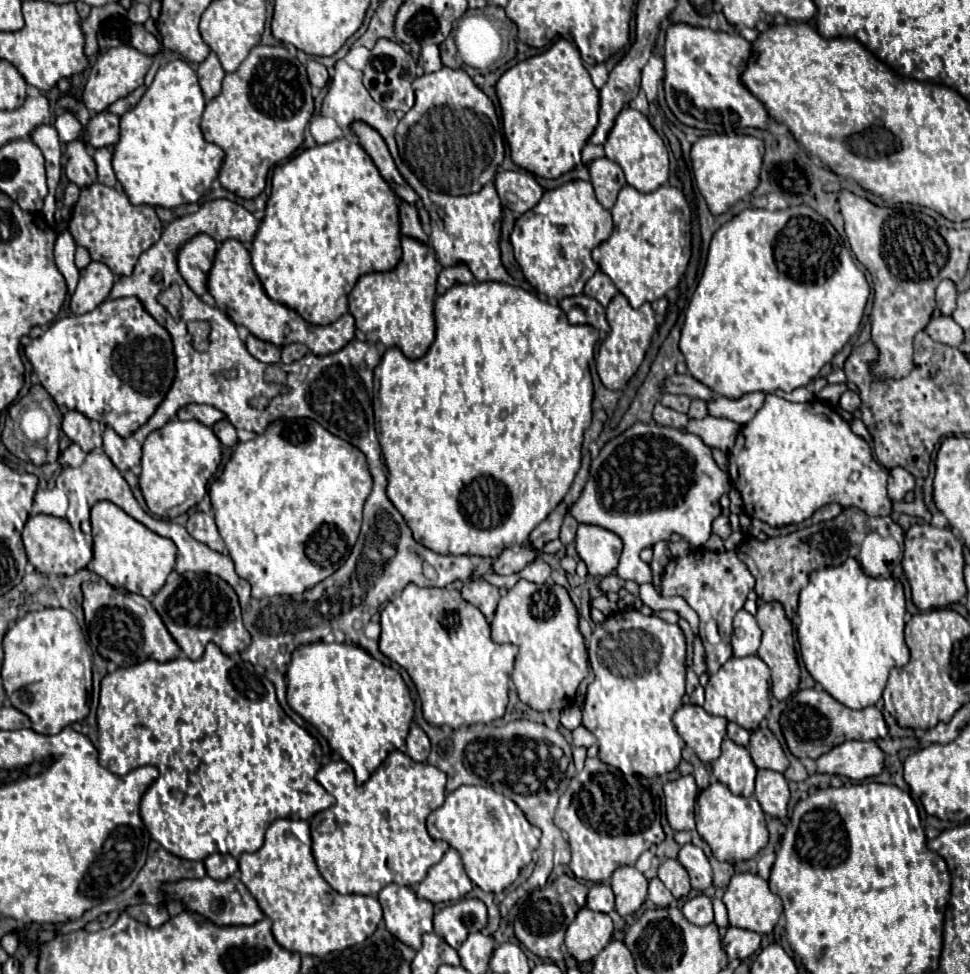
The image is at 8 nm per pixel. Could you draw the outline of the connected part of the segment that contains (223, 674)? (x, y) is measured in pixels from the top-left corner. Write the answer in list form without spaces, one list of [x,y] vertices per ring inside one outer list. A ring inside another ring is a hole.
[[[208,644],[210,652],[208,656],[202,656],[198,660],[190,660],[190,658],[174,658],[168,662],[156,662],[156,660],[144,660],[136,666],[130,668],[118,668],[112,674],[106,674],[102,678],[100,684],[100,704],[97,709],[97,728],[98,742],[97,750],[100,752],[100,764],[104,768],[108,768],[114,774],[128,774],[130,770],[138,768],[138,766],[156,766],[160,770],[160,778],[146,790],[144,800],[140,802],[140,816],[142,822],[146,824],[150,836],[162,844],[170,854],[178,856],[178,858],[186,858],[186,860],[204,860],[208,854],[220,852],[221,854],[232,854],[234,858],[240,858],[242,852],[256,852],[262,848],[264,844],[264,832],[266,828],[276,820],[276,818],[290,818],[290,820],[308,820],[312,818],[316,812],[328,810],[336,800],[316,782],[316,772],[320,770],[320,758],[322,758],[322,750],[320,744],[304,730],[300,728],[292,718],[288,718],[284,714],[284,710],[280,708],[276,694],[274,694],[274,686],[272,682],[262,676],[256,674],[254,666],[244,664],[244,662],[234,662],[230,658],[230,672],[228,672],[228,656],[222,656],[222,652],[216,648],[214,656],[212,656],[212,646]],[[208,658],[224,658],[226,666],[222,666],[222,660],[218,660],[220,666],[216,666],[212,660]]]

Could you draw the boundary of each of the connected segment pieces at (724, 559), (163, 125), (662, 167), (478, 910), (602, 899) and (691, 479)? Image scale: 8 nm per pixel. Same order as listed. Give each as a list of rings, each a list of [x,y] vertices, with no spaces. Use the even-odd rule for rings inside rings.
[[[694,548],[684,558],[672,558],[662,576],[662,596],[682,596],[688,606],[700,616],[700,638],[706,650],[706,666],[708,672],[714,674],[730,656],[730,636],[732,636],[732,618],[744,606],[748,592],[754,588],[754,576],[746,568],[746,564],[736,556],[736,552],[712,552],[708,548]],[[708,620],[716,620],[720,632],[720,644],[710,644],[704,636],[704,624]]]
[[[172,60],[160,66],[154,82],[148,86],[140,102],[120,116],[120,140],[112,150],[112,168],[118,182],[128,194],[132,204],[176,208],[188,202],[198,202],[210,190],[210,184],[218,178],[220,164],[224,160],[222,148],[206,142],[200,130],[200,118],[204,112],[204,96],[196,84],[196,72],[184,60]]]
[[[624,108],[614,120],[614,126],[604,142],[604,150],[606,158],[618,162],[618,166],[626,174],[626,182],[636,190],[654,192],[668,182],[668,150],[642,112],[634,108]]]
[[[462,898],[434,914],[434,932],[452,948],[460,948],[470,932],[480,932],[486,924],[486,904],[478,898]]]
[[[594,884],[586,898],[586,908],[594,912],[610,912],[614,908],[614,894],[608,884]]]
[[[636,422],[626,432],[606,442],[600,454],[592,460],[588,484],[584,486],[580,500],[570,508],[570,514],[582,524],[594,524],[610,532],[616,532],[624,542],[616,574],[624,580],[644,584],[652,582],[652,574],[650,566],[640,560],[640,550],[652,548],[660,540],[668,540],[672,532],[680,534],[692,546],[704,546],[712,534],[712,522],[720,514],[718,500],[730,488],[732,486],[728,474],[718,468],[710,454],[710,448],[698,436],[690,432],[682,434],[678,428],[668,428],[654,422]]]

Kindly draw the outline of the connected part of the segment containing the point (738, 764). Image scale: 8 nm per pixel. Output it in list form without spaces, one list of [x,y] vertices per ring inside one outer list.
[[[732,740],[722,742],[722,754],[712,762],[712,774],[718,782],[726,784],[732,794],[752,796],[756,766],[744,746]]]

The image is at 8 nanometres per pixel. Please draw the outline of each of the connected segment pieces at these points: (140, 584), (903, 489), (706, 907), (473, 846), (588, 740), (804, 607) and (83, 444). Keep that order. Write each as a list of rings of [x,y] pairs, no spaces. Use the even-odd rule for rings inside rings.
[[[102,500],[92,506],[92,536],[94,560],[92,570],[110,586],[126,588],[128,592],[152,598],[166,582],[176,564],[176,544],[170,538],[158,536],[142,522],[128,516],[116,504]]]
[[[904,468],[890,470],[890,478],[887,481],[889,498],[894,502],[900,502],[906,496],[906,492],[910,492],[912,488],[914,488],[914,476],[910,472],[906,472]]]
[[[704,894],[694,896],[694,898],[686,900],[686,904],[682,906],[682,914],[692,924],[706,926],[706,924],[714,922],[714,916],[712,916],[712,900],[708,896],[704,896]]]
[[[460,786],[450,792],[444,804],[430,812],[428,834],[436,840],[448,842],[462,856],[468,878],[484,892],[500,894],[532,862],[532,852],[538,848],[540,830],[532,826],[524,812],[504,794],[484,786]]]
[[[580,726],[580,728],[576,728],[574,732],[572,732],[572,738],[574,738],[574,746],[592,746],[592,744],[596,744],[596,736],[592,734],[592,732],[588,732],[584,726]]]
[[[854,558],[836,568],[812,572],[810,584],[800,592],[798,610],[798,644],[806,670],[840,704],[856,710],[874,706],[882,698],[890,670],[900,668],[910,660],[910,652],[904,642],[904,614],[906,600],[902,584],[894,578],[868,576]]]
[[[70,410],[64,414],[62,420],[62,430],[64,434],[76,442],[84,452],[90,452],[98,446],[102,446],[102,426],[90,418],[86,418],[78,410]]]

